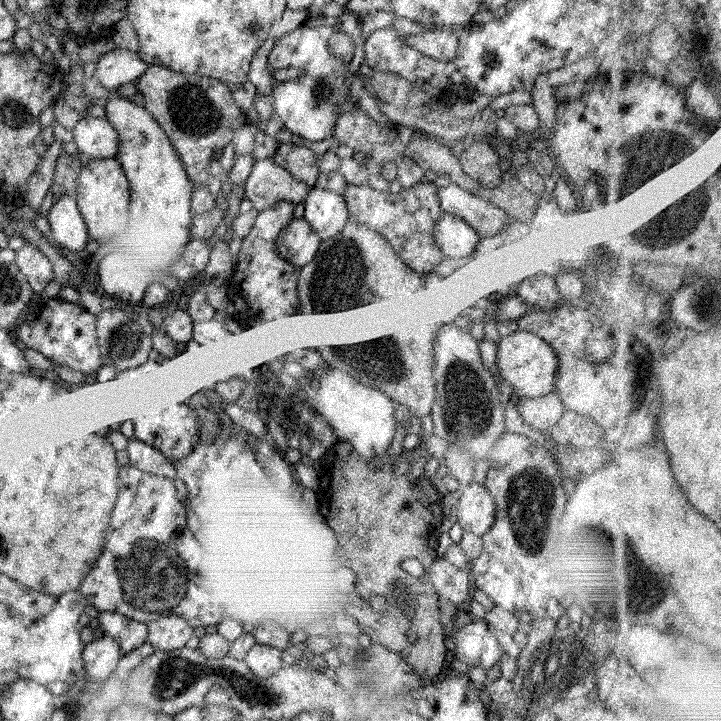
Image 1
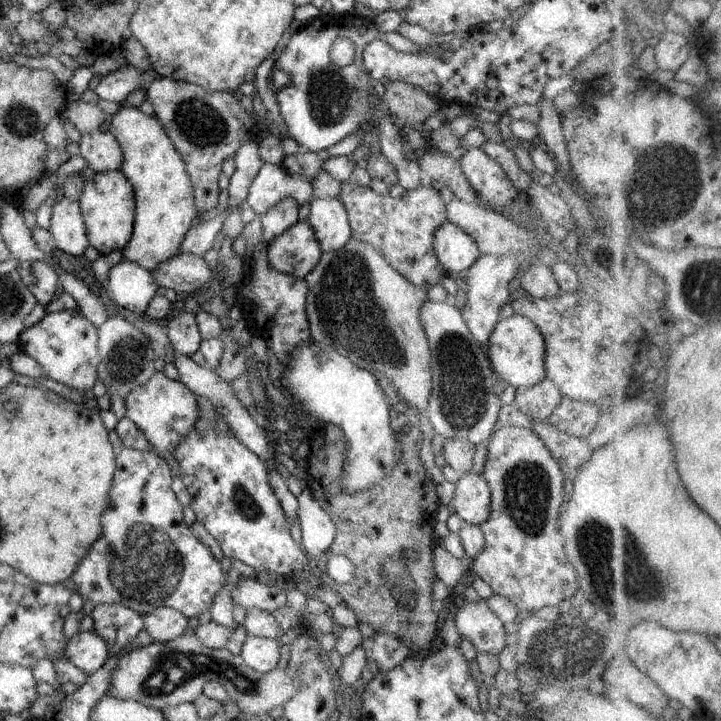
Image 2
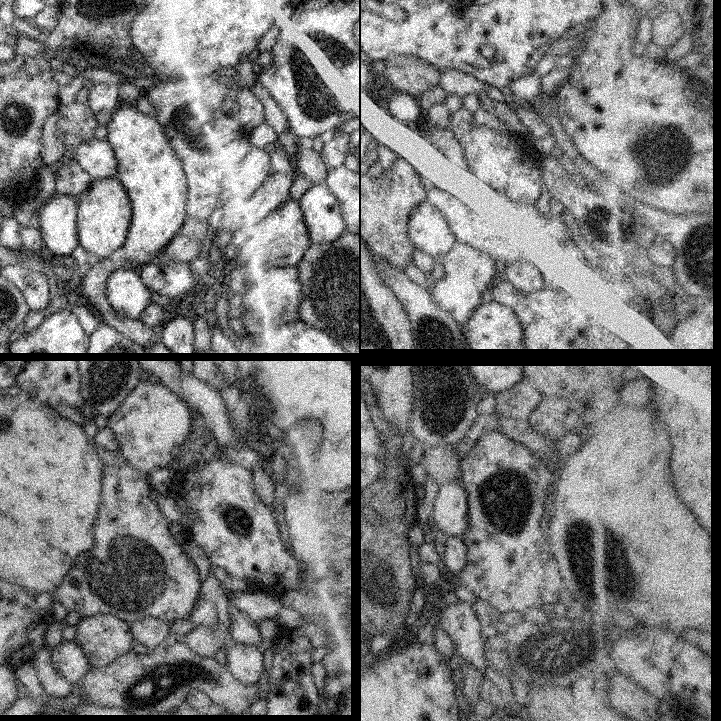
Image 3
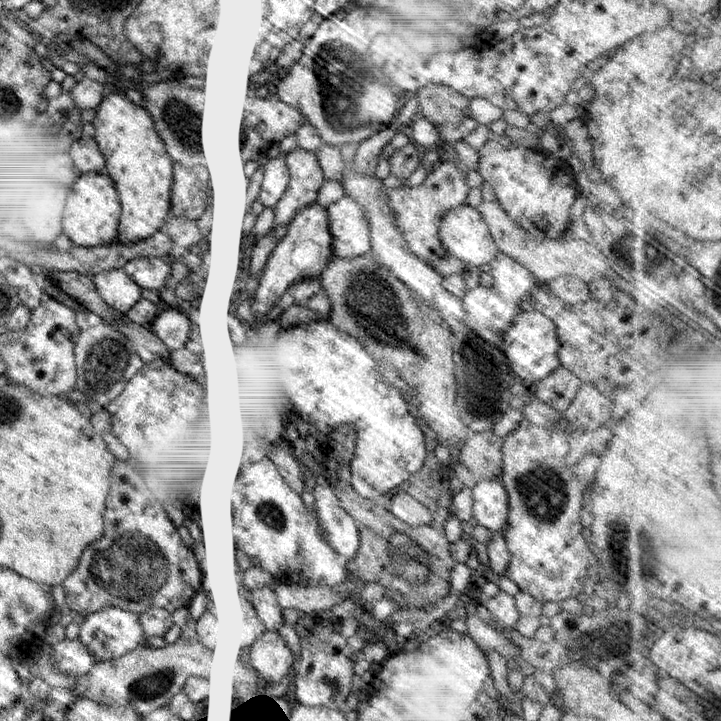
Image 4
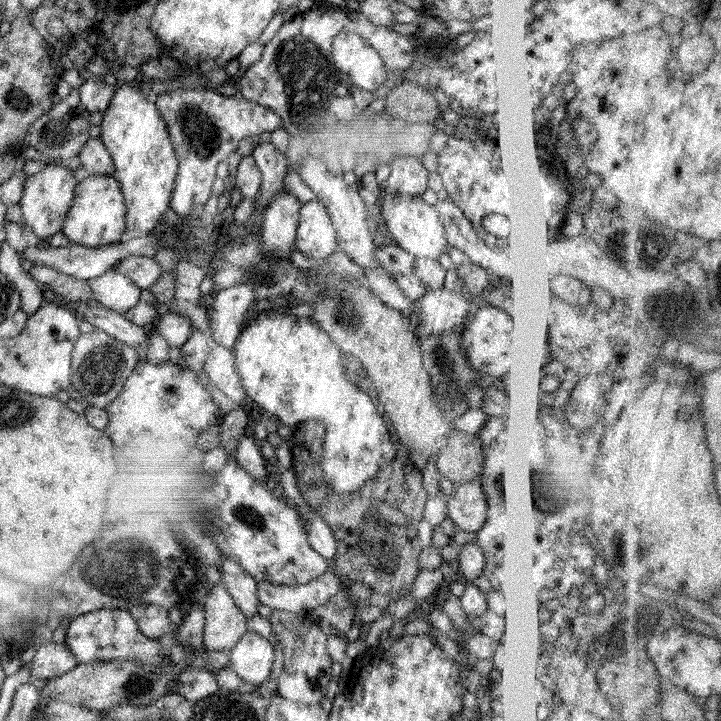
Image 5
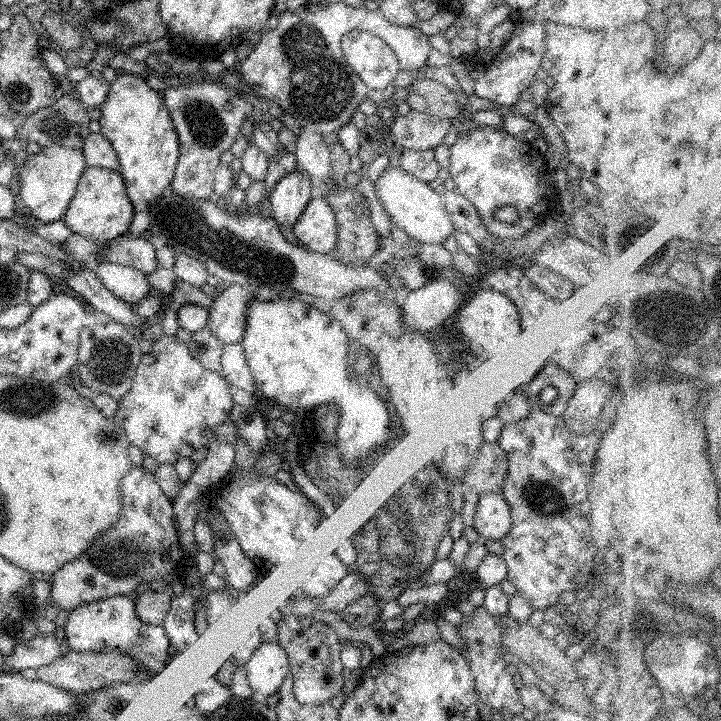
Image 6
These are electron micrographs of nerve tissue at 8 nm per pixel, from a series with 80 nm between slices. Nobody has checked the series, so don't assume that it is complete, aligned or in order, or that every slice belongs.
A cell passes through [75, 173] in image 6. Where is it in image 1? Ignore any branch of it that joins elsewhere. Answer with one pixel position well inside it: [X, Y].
[66, 222]

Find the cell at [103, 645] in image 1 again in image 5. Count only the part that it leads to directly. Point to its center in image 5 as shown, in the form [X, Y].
[53, 660]

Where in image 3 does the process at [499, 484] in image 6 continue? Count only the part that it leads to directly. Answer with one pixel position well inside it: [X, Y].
[442, 463]

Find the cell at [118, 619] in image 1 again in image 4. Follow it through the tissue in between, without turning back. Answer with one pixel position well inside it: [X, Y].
[110, 635]

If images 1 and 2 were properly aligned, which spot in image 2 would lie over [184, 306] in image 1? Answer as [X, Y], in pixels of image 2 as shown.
[189, 318]

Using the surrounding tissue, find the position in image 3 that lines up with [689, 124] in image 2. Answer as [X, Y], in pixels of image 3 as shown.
[682, 99]

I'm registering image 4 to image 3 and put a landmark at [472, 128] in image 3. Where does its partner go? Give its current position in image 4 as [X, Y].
[501, 159]

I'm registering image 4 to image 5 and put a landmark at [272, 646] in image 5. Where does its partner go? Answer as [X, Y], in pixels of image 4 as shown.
[291, 646]

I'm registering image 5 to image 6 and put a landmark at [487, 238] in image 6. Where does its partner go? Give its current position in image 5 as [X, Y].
[480, 250]

